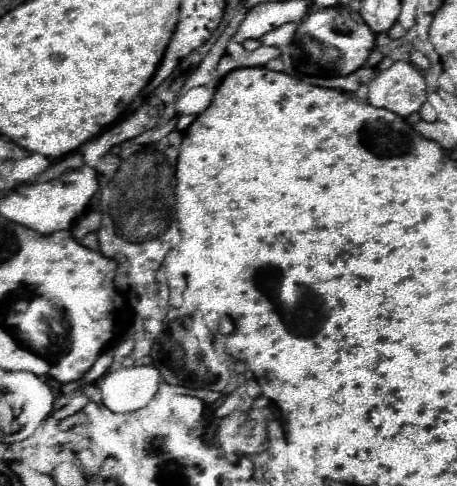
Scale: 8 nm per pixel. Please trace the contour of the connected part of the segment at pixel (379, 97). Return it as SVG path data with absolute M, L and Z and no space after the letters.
M394 62L382 72L374 72L368 82L368 102L376 108L386 108L402 118L418 112L426 102L426 84L418 68L410 62Z

